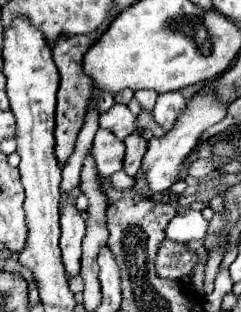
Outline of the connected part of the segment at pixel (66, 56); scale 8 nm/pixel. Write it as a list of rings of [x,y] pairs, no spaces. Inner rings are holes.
[[[106,24],[88,36],[60,36],[56,42],[56,68],[60,72],[60,88],[58,88],[58,104],[56,104],[56,158],[62,166],[72,154],[78,130],[82,128],[80,116],[84,116],[84,108],[88,104],[88,92],[92,90],[92,78],[84,72],[84,54],[90,46],[106,32]]]

